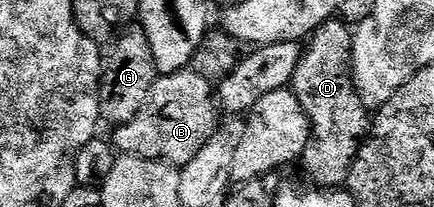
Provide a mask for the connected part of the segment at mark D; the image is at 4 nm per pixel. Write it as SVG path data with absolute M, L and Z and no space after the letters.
M332 19L317 27L317 31L311 34L302 50L290 84L297 99L301 99L301 107L305 107L305 115L311 118L311 138L303 152L301 165L307 168L308 175L315 180L314 184L324 189L346 186L357 151L369 132L369 110L355 86L355 74L351 72L352 36L352 26L342 19Z

